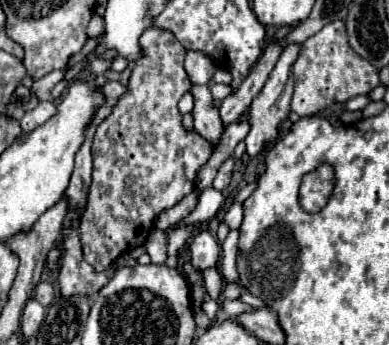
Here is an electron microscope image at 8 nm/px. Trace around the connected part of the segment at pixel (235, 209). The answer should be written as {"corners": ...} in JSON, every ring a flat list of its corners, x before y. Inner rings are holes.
{"corners":[[233,204,229,208,229,212,225,214,225,218,223,218,223,222,229,226,229,230,237,230,241,226,241,220,243,220,243,208,241,208,241,204]]}

